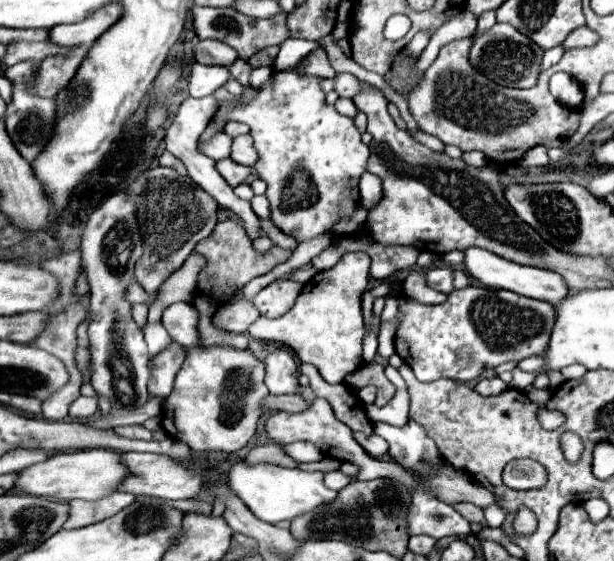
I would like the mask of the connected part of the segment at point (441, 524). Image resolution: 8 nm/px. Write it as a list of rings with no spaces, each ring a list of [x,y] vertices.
[[[417,490],[409,508],[409,534],[429,534],[433,538],[467,536],[469,522],[453,506],[441,502],[435,494]]]

